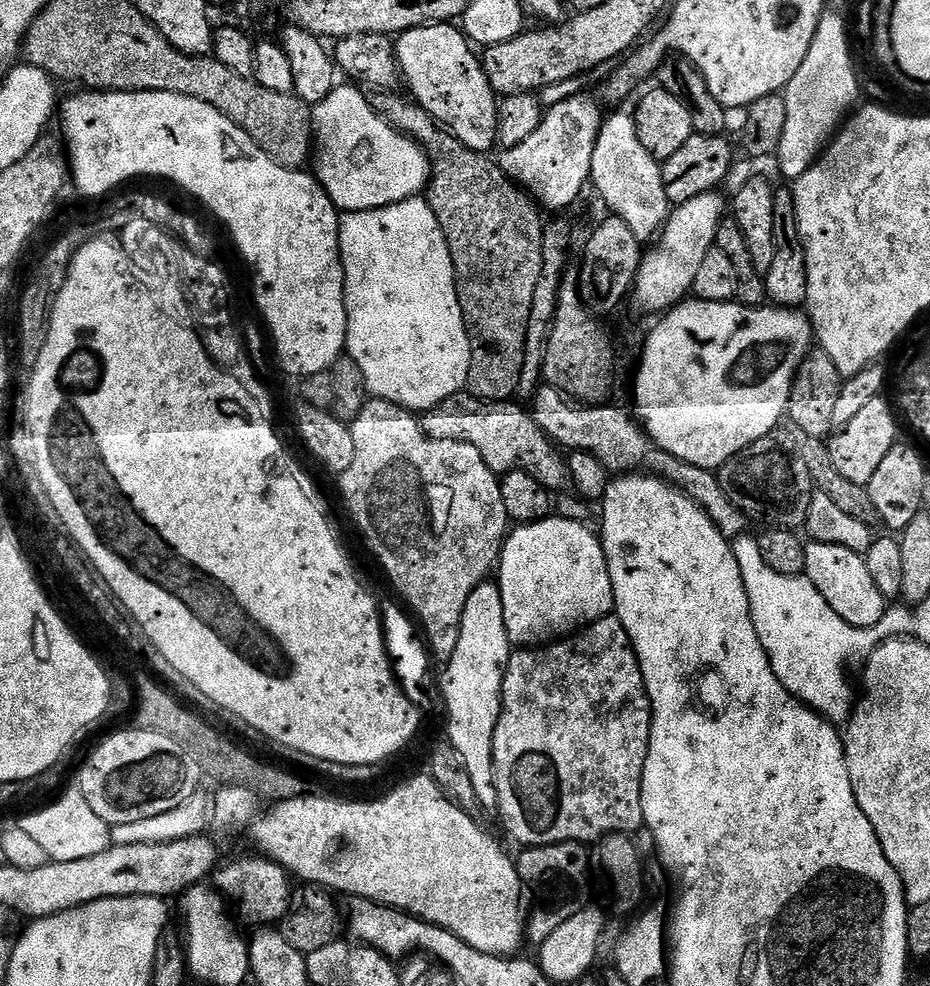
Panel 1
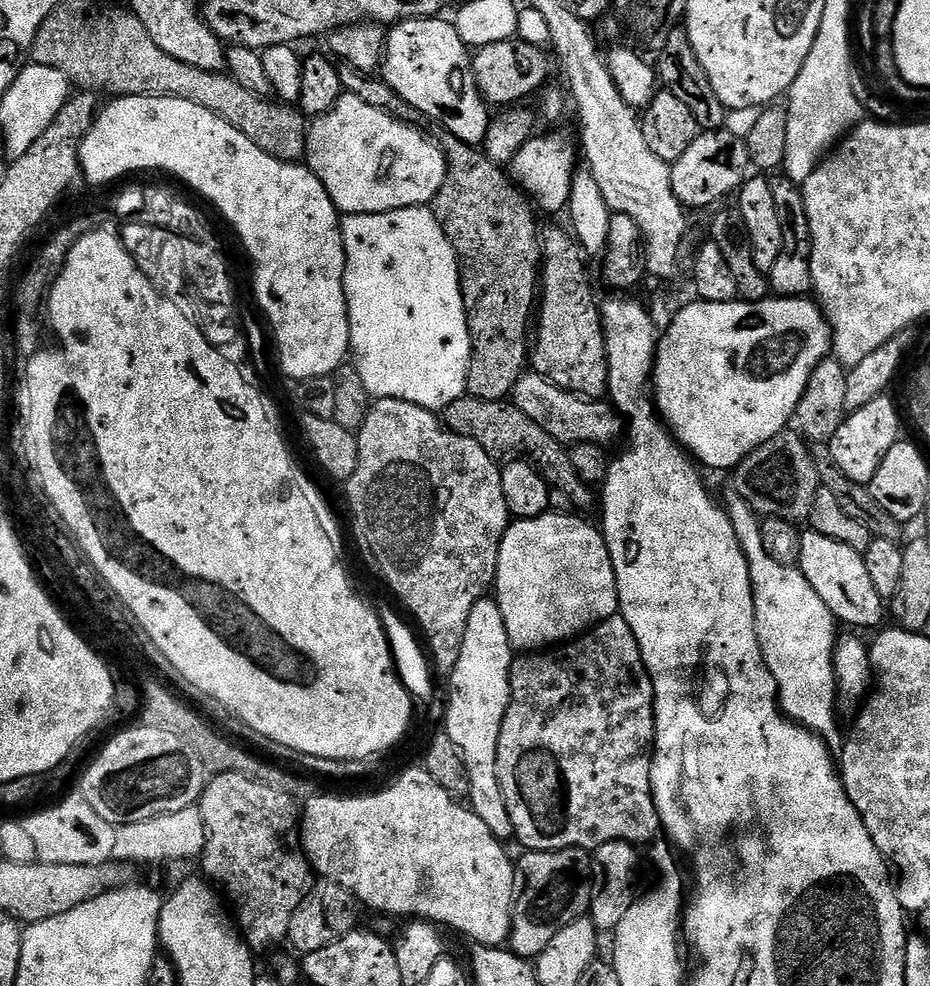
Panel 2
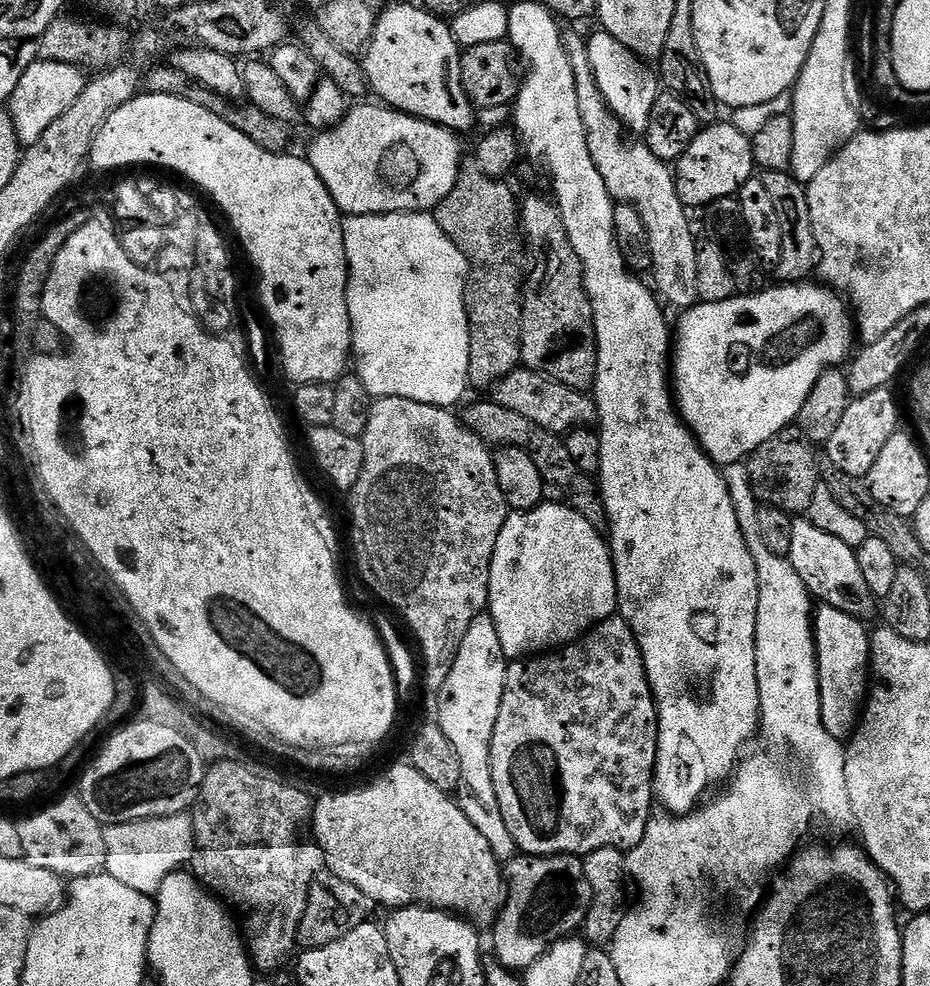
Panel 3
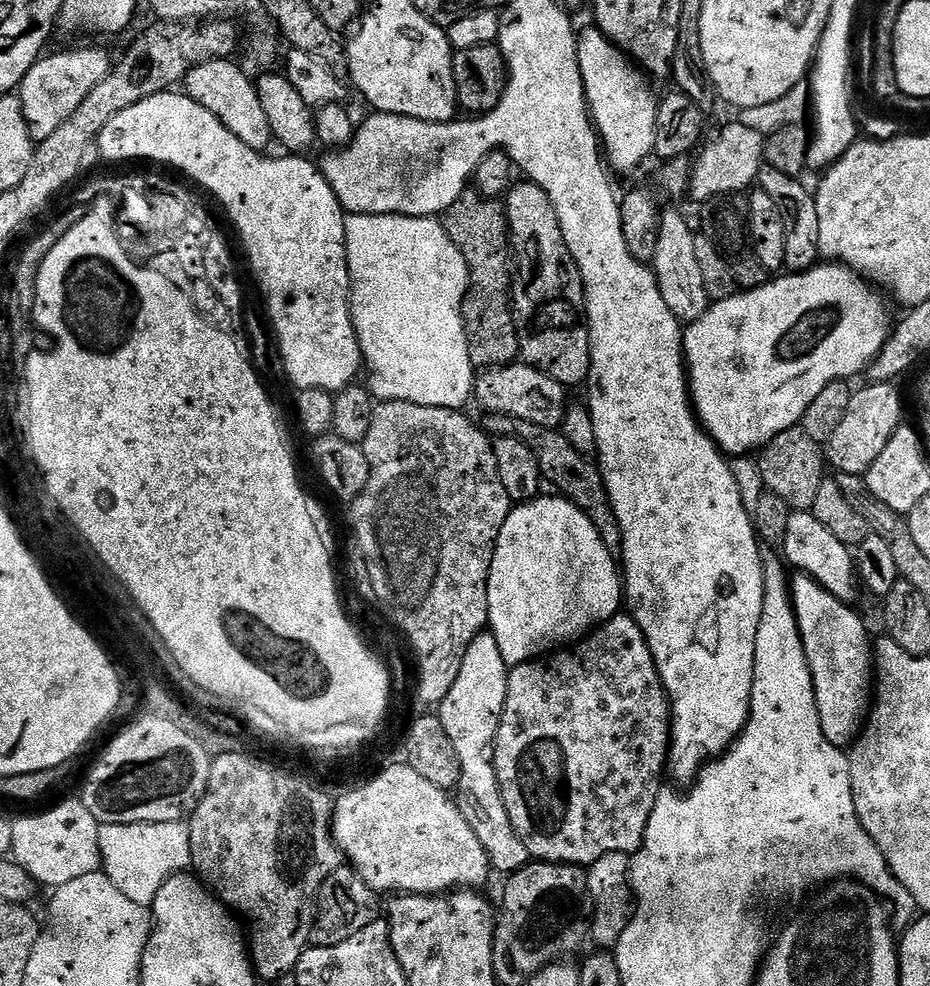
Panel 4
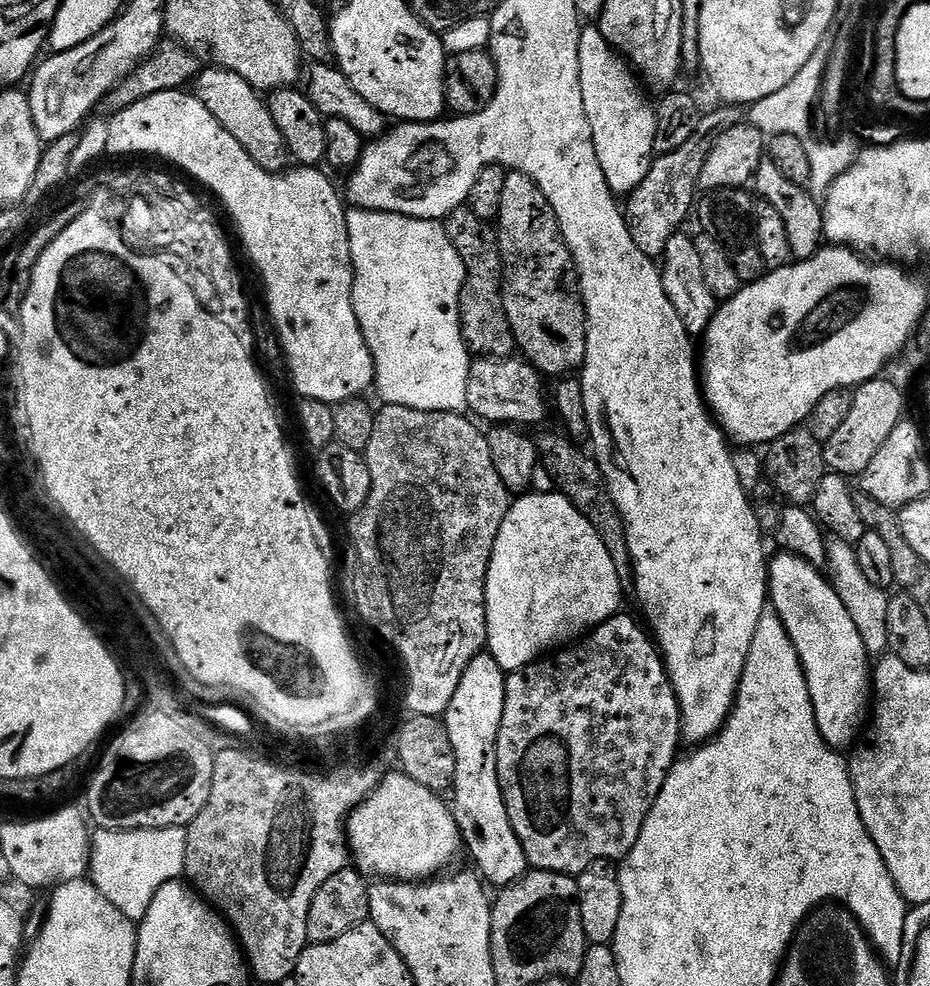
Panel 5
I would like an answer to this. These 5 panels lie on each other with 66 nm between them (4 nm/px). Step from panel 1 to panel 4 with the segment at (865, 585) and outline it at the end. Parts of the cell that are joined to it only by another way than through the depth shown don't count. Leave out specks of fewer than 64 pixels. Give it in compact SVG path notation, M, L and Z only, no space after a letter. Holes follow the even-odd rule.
M810 510L789 511L789 521L782 541L782 556L789 565L796 567L797 573L809 576L822 585L831 596L845 602L855 601L856 588L858 592L858 577L853 549L846 547Z

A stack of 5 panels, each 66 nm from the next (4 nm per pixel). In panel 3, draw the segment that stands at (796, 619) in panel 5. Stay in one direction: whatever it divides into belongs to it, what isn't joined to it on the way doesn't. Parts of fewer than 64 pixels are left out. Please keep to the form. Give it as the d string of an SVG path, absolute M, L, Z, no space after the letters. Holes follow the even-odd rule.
M820 604L815 609L812 622L812 637L816 639L816 665L818 666L818 686L820 687L820 697L822 698L822 726L826 726L826 734L830 738L841 742L847 742L852 739L852 733L856 731L856 725L860 723L860 717L864 711L864 706L870 691L870 661L872 659L872 642L869 629L864 629L865 625L850 614L842 614L842 610L834 610L828 604Z

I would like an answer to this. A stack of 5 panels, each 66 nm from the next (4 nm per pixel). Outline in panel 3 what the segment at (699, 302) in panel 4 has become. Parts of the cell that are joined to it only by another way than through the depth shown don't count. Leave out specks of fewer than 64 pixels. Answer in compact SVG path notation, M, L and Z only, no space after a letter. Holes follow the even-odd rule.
M569 31L564 38L564 49L570 58L570 70L574 70L578 110L582 110L582 126L586 130L590 158L594 158L594 166L598 166L598 174L602 174L602 182L606 182L606 190L613 201L636 208L646 226L652 255L650 275L656 279L655 291L665 305L673 304L679 310L693 308L700 300L696 253L698 239L692 233L692 224L688 221L689 209L678 198L673 169L665 161L659 160L648 149L647 143L631 144L627 140L629 137L624 125L608 109L608 103L602 98L602 90L598 90L585 37Z

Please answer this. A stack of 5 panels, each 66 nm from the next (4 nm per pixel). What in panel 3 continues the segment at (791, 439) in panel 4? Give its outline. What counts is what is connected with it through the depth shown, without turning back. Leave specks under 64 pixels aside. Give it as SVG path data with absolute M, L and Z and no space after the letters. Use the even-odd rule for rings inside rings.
M799 426L784 428L774 434L770 442L762 442L762 446L758 446L758 450L754 450L746 461L750 486L757 501L778 512L807 513L810 498L814 498L814 490L817 484L821 483L816 452L817 449L805 438Z

